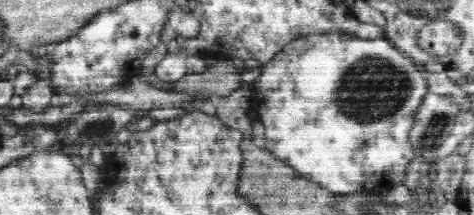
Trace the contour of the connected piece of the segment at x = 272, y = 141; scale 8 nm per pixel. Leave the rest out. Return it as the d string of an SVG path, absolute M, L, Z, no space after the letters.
M329 32L328 34L311 34L301 36L299 39L287 43L272 61L267 64L259 64L261 75L249 86L253 95L250 97L252 109L257 109L259 119L265 128L265 139L267 150L271 150L275 157L279 157L285 163L297 170L301 176L309 178L311 181L323 186L326 190L336 194L349 194L359 191L373 191L377 194L385 192L394 185L401 185L405 181L407 175L407 165L417 158L415 148L409 145L409 136L407 133L411 131L411 125L415 123L415 115L419 111L419 105L423 101L423 97L427 95L426 76L423 71L419 71L419 65L415 61L411 61L403 50L397 48L387 39L359 39L359 36L343 35L341 33Z

